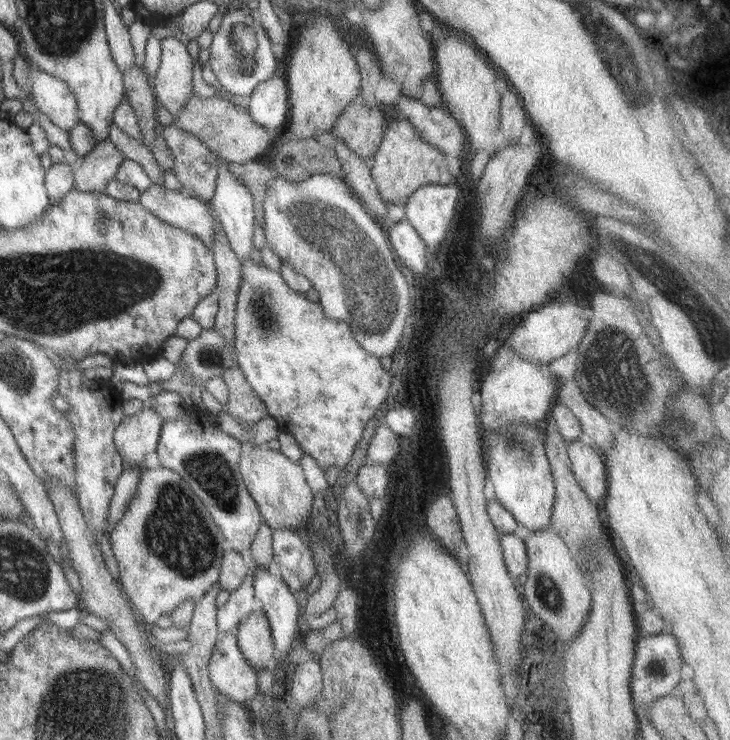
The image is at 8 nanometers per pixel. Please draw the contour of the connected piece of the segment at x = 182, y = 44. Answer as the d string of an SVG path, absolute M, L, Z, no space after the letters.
M180 37L162 39L160 66L151 80L156 103L176 118L180 107L194 94L192 56L186 46L187 41Z

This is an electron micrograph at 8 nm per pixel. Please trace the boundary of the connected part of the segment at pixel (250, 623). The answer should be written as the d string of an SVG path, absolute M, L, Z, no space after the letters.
M250 613L239 624L236 637L242 655L258 672L275 660L275 644L266 613Z

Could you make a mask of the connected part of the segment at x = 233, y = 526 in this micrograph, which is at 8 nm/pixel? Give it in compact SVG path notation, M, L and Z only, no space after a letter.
M194 409L176 421L165 422L157 445L161 467L177 472L189 488L201 499L228 544L240 553L249 548L258 529L264 523L258 505L248 493L240 472L239 461L245 447L218 428L204 428Z

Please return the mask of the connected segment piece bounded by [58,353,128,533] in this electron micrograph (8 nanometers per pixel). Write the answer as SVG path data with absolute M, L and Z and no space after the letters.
M60 355L66 362L66 369L60 369L58 393L70 406L62 412L67 415L74 434L74 483L75 496L82 510L87 527L96 532L106 532L106 518L110 502L114 497L114 486L125 469L125 461L114 445L114 434L121 425L125 412L122 404L128 402L109 381L87 379L84 370L78 366L78 359L70 355Z

